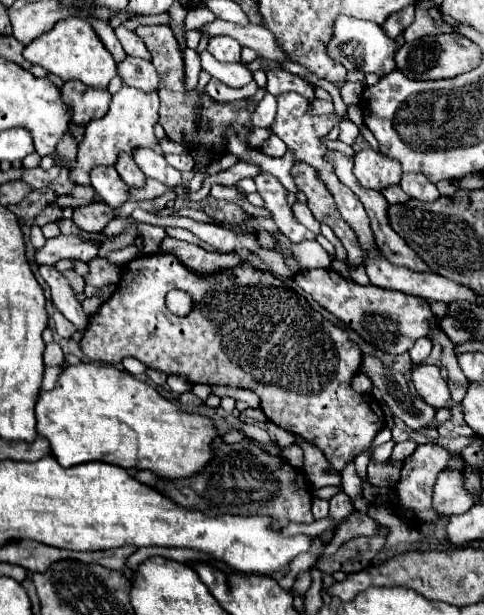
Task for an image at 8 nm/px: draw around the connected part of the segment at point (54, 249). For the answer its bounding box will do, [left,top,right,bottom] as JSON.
[36,235,100,265]

